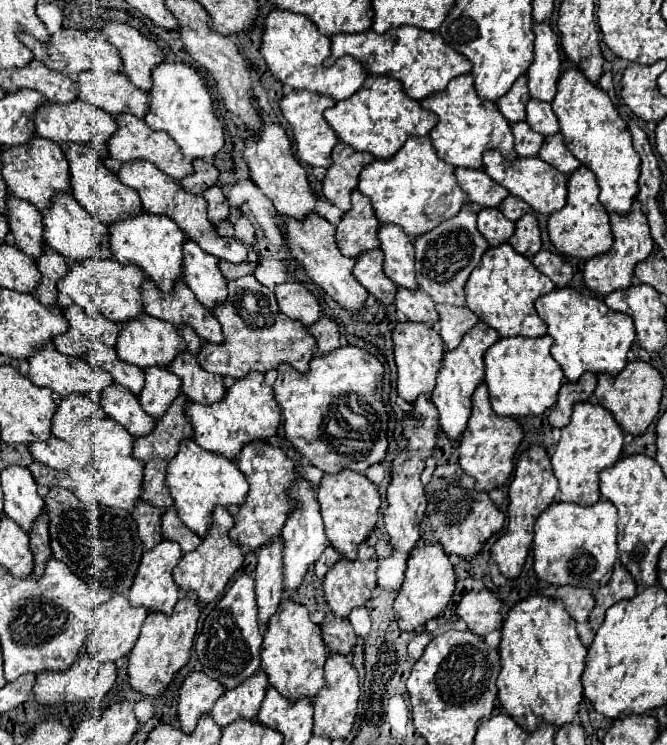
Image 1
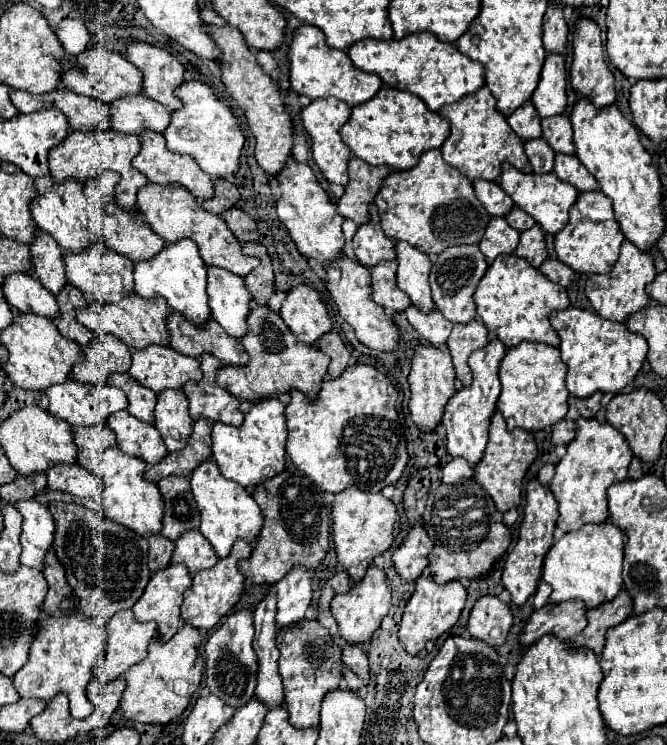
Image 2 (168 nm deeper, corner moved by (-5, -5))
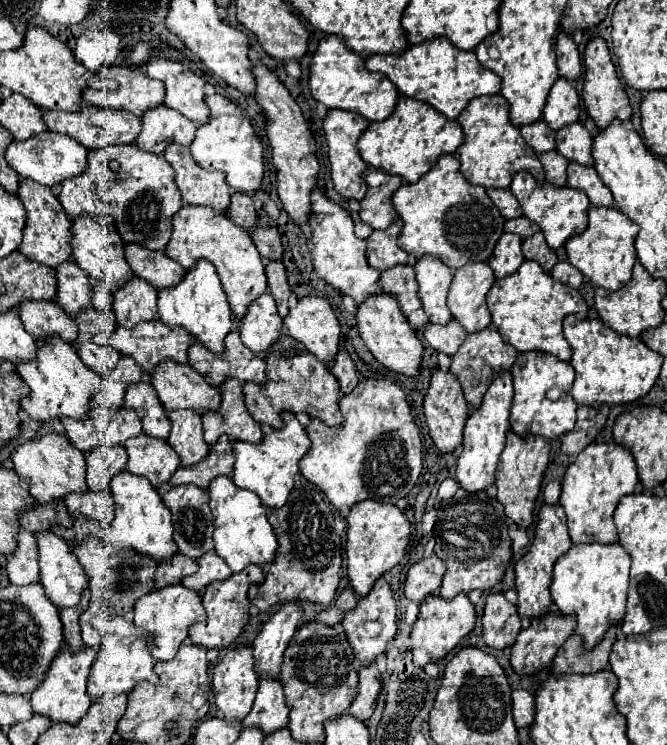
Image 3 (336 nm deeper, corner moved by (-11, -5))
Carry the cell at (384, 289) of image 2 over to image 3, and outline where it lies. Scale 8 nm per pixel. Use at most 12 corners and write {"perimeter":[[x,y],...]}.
{"perimeter":[[414,268],[382,272],[380,286],[404,316],[422,308]]}

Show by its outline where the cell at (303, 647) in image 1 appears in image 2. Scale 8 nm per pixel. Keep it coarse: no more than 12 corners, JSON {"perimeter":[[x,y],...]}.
{"perimeter":[[316,620],[278,632],[290,724],[318,724],[340,686],[340,646]]}

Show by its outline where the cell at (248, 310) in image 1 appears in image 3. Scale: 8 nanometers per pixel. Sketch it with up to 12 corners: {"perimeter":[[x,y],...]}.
{"perimeter":[[282,336],[264,386],[244,384],[250,416],[274,430],[282,412],[342,426],[330,370]]}

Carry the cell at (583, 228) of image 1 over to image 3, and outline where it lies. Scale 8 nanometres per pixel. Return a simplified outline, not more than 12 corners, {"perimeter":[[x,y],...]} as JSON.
{"perimeter":[[592,206],[564,246],[594,286],[620,290],[636,262],[638,226]]}

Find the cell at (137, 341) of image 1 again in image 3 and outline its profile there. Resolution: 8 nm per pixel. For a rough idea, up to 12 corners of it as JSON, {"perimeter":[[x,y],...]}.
{"perimeter":[[192,366],[152,378],[164,408],[218,412],[220,390]]}

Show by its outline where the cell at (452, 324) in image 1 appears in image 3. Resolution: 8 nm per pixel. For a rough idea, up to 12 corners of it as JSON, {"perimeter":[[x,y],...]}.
{"perimeter":[[494,326],[468,334],[450,372],[472,410],[518,350]]}

